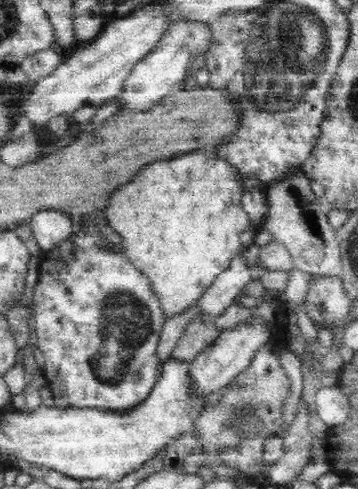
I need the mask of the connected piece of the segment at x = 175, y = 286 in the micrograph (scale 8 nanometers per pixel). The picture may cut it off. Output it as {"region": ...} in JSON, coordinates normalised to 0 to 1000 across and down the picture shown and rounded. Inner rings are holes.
{"region":[[[539,309],[399,344],[366,376],[377,376],[377,393],[344,397],[338,409],[313,405],[296,444],[332,483],[330,519],[402,564],[408,591],[439,620],[455,658],[472,658],[561,626],[567,601],[589,589],[601,569],[640,548],[651,521],[679,507],[670,481],[696,462],[670,419],[676,370],[626,333],[584,329]]]}

